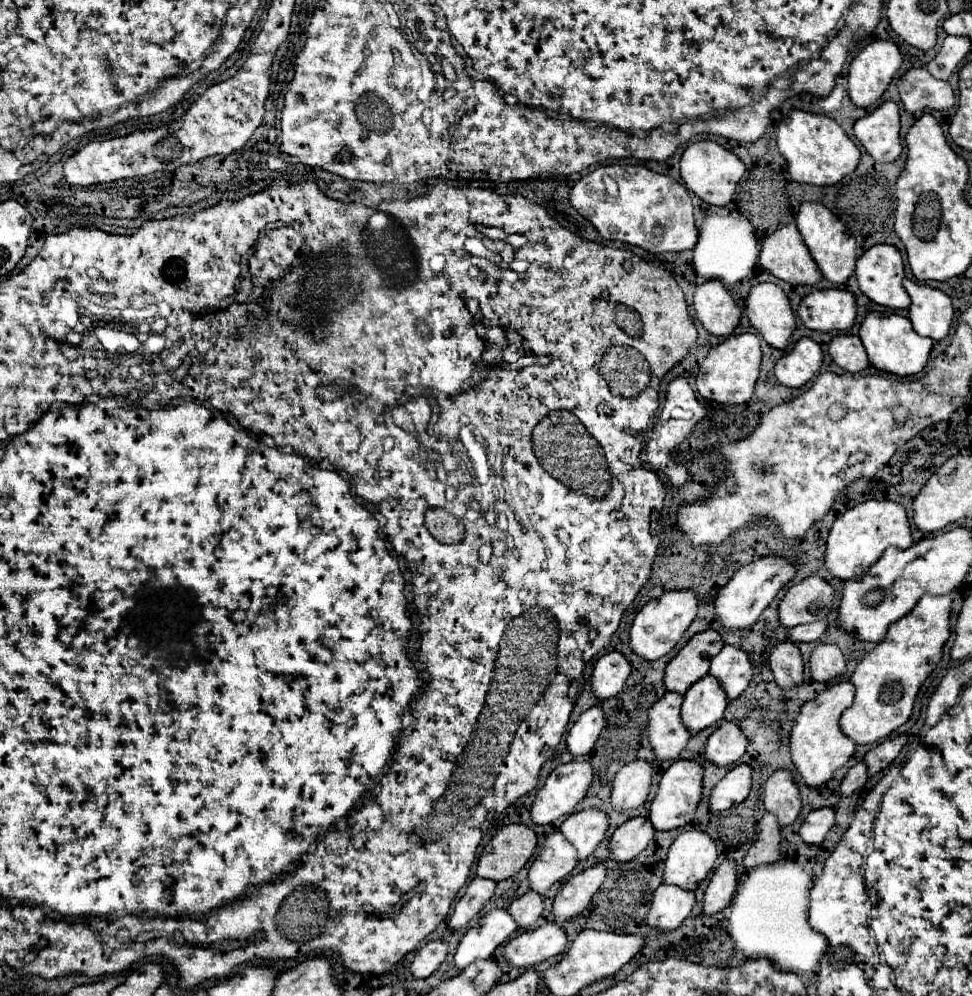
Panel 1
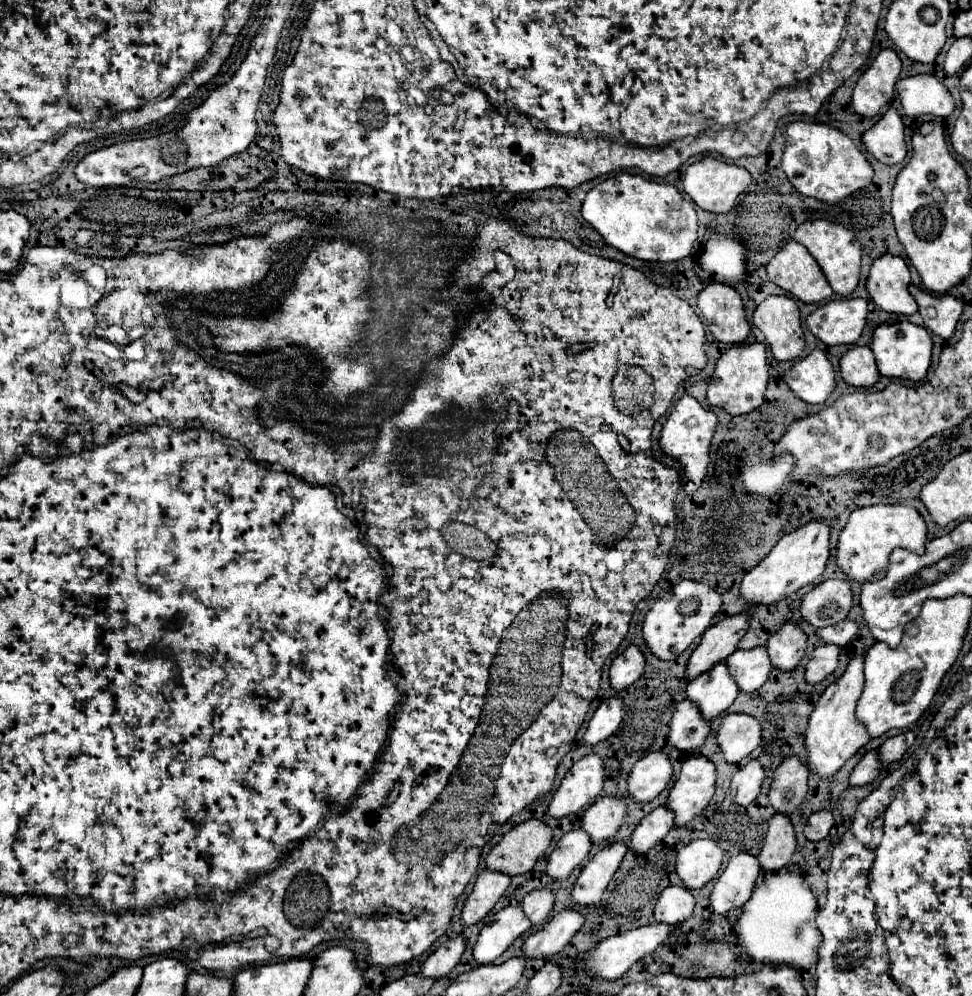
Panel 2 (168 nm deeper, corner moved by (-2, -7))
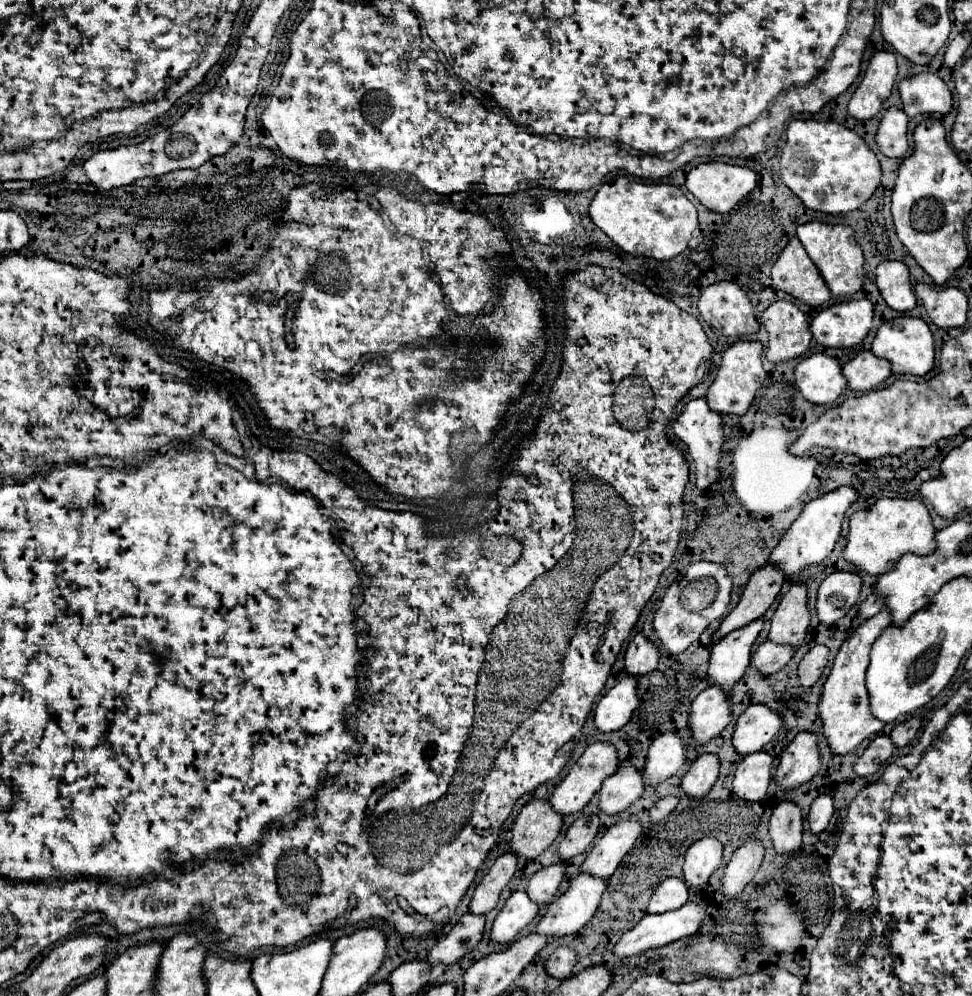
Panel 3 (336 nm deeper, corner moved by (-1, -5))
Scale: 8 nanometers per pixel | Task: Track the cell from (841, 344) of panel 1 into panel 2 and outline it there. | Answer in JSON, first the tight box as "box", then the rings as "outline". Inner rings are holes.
{"box":[840,347,882,387],"outline":[[[852,347],[840,359],[840,375],[848,385],[872,387],[882,375],[870,347]]]}

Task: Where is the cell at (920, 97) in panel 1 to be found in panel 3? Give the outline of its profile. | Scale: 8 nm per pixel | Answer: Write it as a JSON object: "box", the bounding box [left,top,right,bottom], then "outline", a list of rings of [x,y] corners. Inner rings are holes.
{"box":[899,73,953,117],"outline":[[[917,73],[899,83],[903,111],[909,117],[919,113],[947,115],[953,107],[953,95],[945,81],[933,73]]]}

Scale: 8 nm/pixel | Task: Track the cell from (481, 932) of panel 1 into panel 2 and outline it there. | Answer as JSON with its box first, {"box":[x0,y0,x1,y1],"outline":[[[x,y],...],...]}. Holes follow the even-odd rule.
{"box":[474,907,532,963],"outline":[[[522,907],[500,909],[490,923],[484,925],[474,947],[474,959],[478,963],[492,963],[498,959],[520,935],[532,929],[530,919],[524,915]]]}

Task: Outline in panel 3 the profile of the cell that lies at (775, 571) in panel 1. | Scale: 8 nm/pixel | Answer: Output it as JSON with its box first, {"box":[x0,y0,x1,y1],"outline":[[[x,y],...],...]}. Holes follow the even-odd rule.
{"box":[767,487,857,577],"outline":[[[839,487],[839,489],[819,497],[819,499],[809,501],[803,507],[801,515],[797,517],[797,521],[781,537],[779,545],[771,551],[767,565],[775,565],[777,569],[781,569],[785,573],[785,577],[795,577],[803,569],[823,563],[831,555],[831,551],[835,549],[845,511],[853,501],[857,501],[857,491],[853,487]]]}

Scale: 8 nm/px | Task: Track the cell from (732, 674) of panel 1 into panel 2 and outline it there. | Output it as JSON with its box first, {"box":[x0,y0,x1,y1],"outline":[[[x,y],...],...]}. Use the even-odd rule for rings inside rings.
{"box":[726,645,774,693],"outline":[[[764,645],[748,651],[736,649],[726,659],[726,663],[728,663],[730,675],[734,675],[740,691],[744,693],[754,693],[758,687],[762,687],[768,681],[770,671],[774,669],[768,657],[768,649]]]}

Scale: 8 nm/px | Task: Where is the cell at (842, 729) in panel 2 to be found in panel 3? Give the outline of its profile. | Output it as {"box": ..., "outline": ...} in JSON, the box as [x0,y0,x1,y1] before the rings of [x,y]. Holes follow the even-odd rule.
{"box":[819,607,891,755],"outline":[[[887,607],[881,609],[877,617],[871,617],[863,625],[859,625],[841,645],[839,653],[835,655],[831,673],[823,685],[823,693],[819,697],[819,719],[821,719],[821,733],[827,739],[831,751],[835,755],[845,755],[849,751],[855,751],[855,747],[867,739],[869,735],[875,735],[883,729],[883,723],[871,715],[869,709],[869,697],[865,689],[865,671],[869,665],[869,651],[875,643],[875,639],[883,633],[887,627],[887,621],[891,621]]]}

